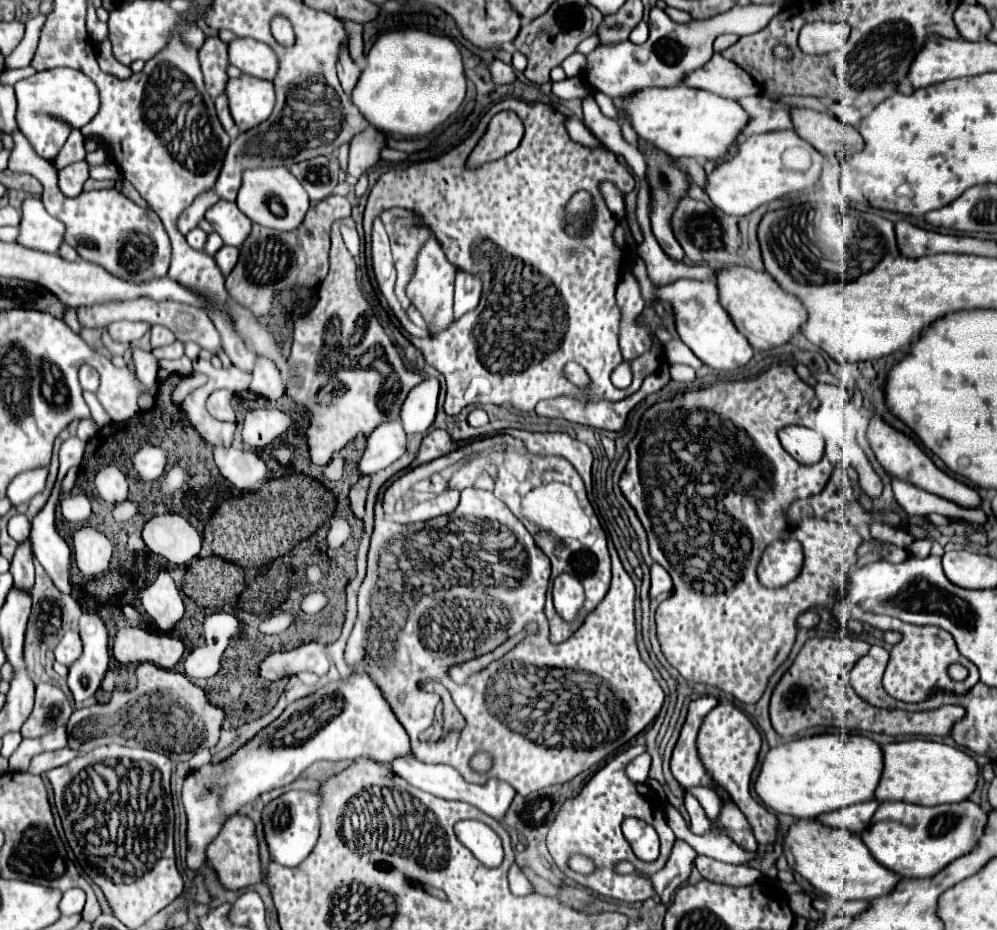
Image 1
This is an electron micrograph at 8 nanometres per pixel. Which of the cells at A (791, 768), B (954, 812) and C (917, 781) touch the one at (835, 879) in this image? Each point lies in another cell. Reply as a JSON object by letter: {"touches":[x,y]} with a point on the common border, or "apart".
{"A":{"touches":[806,818]},"B":{"touches":[874,858]},"C":"apart"}

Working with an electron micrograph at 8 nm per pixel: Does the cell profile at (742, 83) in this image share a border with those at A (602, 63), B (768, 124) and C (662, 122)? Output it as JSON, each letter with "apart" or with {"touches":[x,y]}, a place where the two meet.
{"A":{"touches":[698,69]},"B":{"touches":[748,95]},"C":{"touches":[710,91]}}

